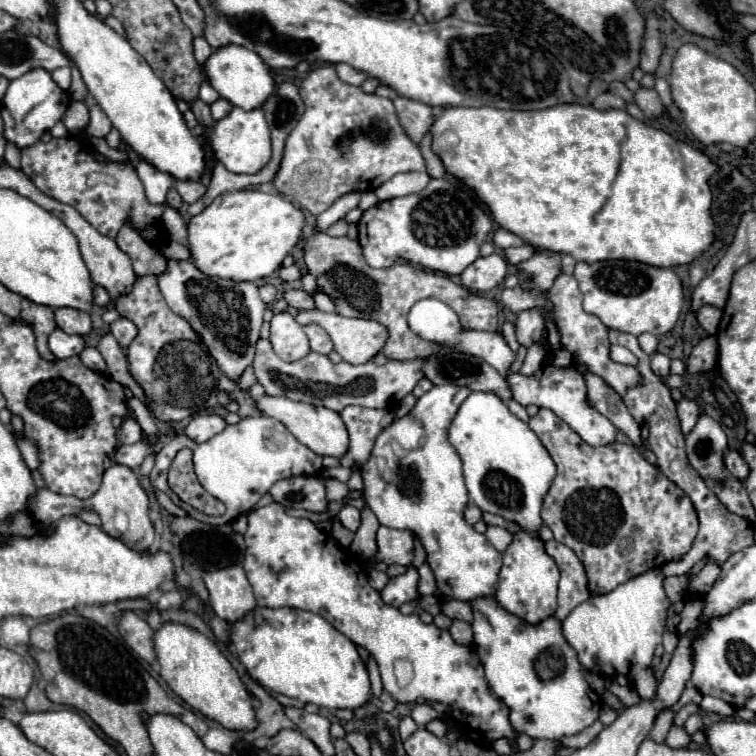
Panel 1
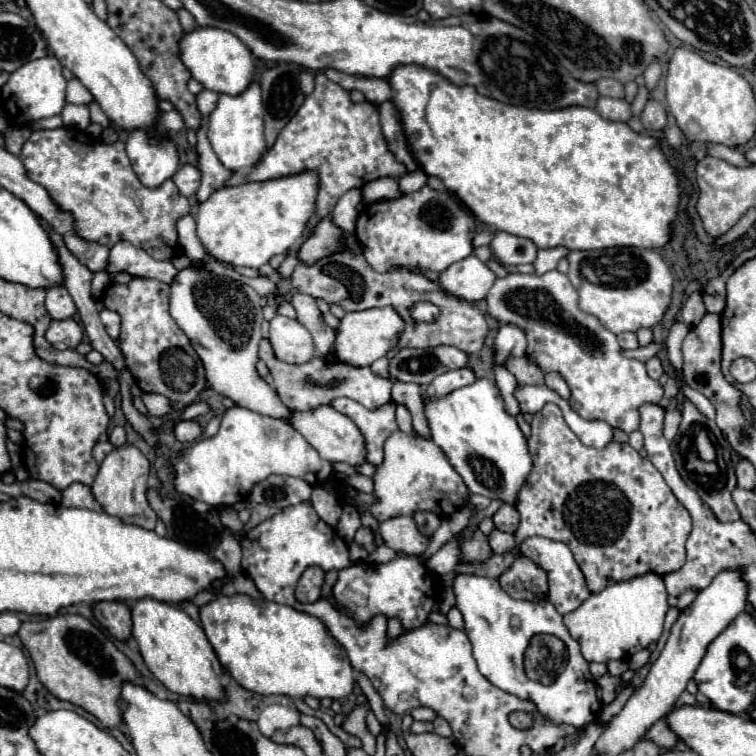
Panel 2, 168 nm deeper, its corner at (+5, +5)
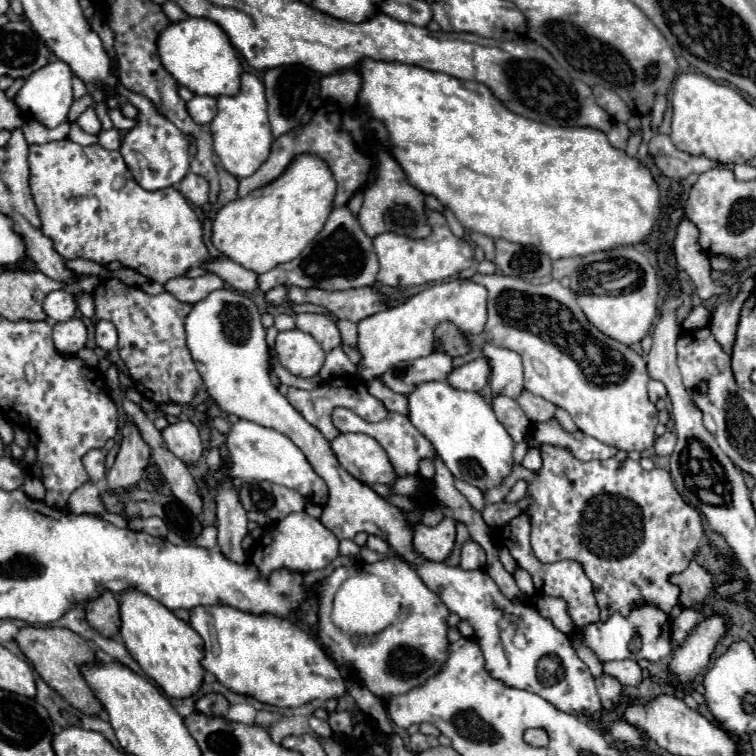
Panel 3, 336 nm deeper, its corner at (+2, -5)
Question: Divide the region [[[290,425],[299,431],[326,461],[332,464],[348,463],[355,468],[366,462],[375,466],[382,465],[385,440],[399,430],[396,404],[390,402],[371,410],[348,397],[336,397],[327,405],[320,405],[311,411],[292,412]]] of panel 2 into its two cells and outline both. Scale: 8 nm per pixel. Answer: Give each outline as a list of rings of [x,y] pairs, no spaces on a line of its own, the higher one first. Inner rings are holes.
[[[336,397],[328,405],[349,417],[361,430],[366,439],[366,462],[375,466],[382,465],[385,440],[399,430],[396,404],[390,402],[371,410],[354,399]]]
[[[320,405],[311,411],[292,412],[291,424],[307,442],[319,453],[320,457],[332,464],[343,462],[357,467],[366,463],[366,439],[354,421],[335,411],[333,407]]]

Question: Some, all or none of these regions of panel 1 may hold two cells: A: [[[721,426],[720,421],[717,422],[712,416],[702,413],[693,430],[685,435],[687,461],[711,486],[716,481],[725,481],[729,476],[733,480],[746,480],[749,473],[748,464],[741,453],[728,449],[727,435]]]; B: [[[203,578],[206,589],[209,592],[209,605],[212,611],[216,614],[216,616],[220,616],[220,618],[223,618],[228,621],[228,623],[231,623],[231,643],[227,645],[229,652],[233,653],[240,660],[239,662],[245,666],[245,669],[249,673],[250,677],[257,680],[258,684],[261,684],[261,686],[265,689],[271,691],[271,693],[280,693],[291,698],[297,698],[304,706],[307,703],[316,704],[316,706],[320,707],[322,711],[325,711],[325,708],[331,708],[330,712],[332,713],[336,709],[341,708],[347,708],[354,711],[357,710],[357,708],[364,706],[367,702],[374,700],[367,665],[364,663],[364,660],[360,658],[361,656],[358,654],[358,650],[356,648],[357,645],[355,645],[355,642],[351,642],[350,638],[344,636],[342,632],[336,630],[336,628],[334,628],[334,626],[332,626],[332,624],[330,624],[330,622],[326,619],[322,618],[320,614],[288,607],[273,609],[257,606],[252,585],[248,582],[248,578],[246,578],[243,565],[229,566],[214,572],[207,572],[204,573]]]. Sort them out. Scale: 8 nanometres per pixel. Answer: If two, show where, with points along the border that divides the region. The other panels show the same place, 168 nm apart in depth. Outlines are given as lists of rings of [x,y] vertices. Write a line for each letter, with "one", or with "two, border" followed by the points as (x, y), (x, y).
A: two, border (727, 448), (724, 451), (722, 460), (728, 476)
B: two, border (257, 606), (240, 620), (231, 623)

